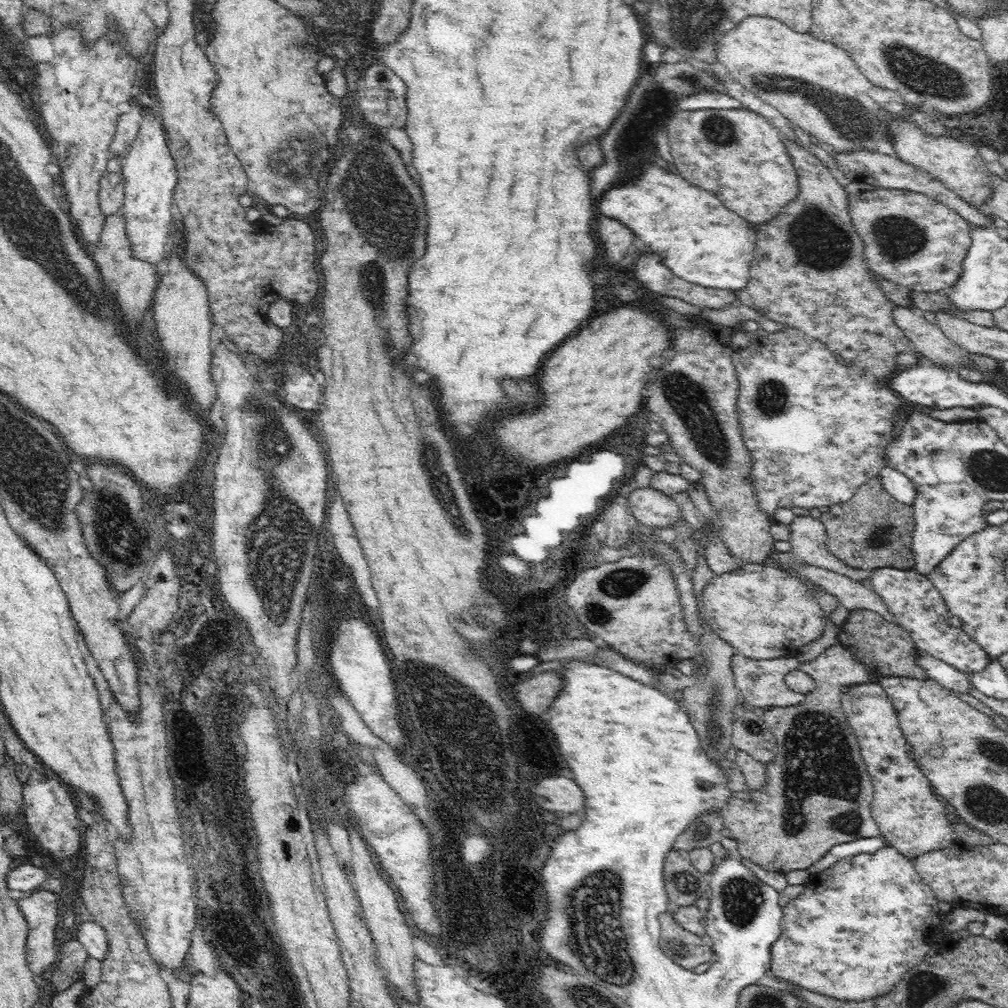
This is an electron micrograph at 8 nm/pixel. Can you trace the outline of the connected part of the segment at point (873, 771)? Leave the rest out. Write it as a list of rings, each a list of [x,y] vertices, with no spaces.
[[[854,684],[852,687],[847,687],[842,696],[842,712],[846,715],[850,727],[858,735],[863,763],[874,781],[874,800],[872,800],[871,811],[886,844],[897,848],[911,860],[922,854],[950,848],[956,844],[958,836],[954,832],[953,821],[951,817],[946,817],[942,800],[934,791],[927,776],[921,772],[918,760],[914,759],[910,743],[907,742],[900,728],[896,709],[881,684]]]

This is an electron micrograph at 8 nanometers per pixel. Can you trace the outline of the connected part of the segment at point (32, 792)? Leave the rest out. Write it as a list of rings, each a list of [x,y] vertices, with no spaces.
[[[36,771],[33,772],[32,784],[22,788],[23,802],[26,802],[26,810],[28,810],[28,824],[36,832],[40,844],[44,848],[52,850],[54,856],[62,856],[63,859],[72,856],[80,850],[80,842],[82,842],[80,830],[84,823],[78,815],[80,805],[72,799],[72,793],[66,789],[66,785],[62,785],[54,778],[42,776]]]

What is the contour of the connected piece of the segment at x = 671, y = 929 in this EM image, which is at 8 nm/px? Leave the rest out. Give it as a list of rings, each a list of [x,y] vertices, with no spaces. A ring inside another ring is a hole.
[[[672,913],[660,917],[660,947],[683,968],[692,970],[703,962],[713,961],[712,941],[708,937],[695,935],[680,926]]]

